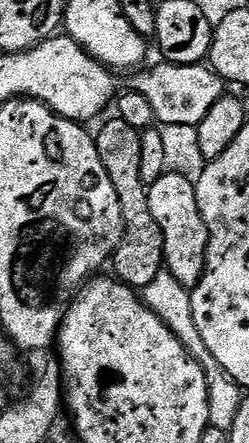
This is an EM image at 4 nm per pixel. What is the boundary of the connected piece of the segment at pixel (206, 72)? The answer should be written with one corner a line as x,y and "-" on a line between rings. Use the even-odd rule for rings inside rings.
161,61
158,67
144,71
137,73
142,75
134,77
133,87
149,102
149,107
161,127
185,125
197,128
203,117
211,113
211,105
215,105
215,101
219,101
227,91
225,80
219,78
212,67
200,63
179,67
176,63

